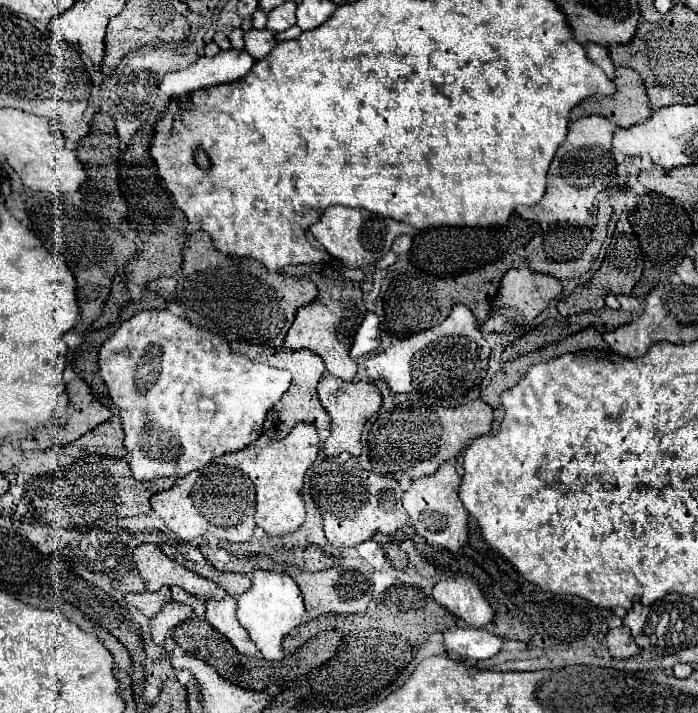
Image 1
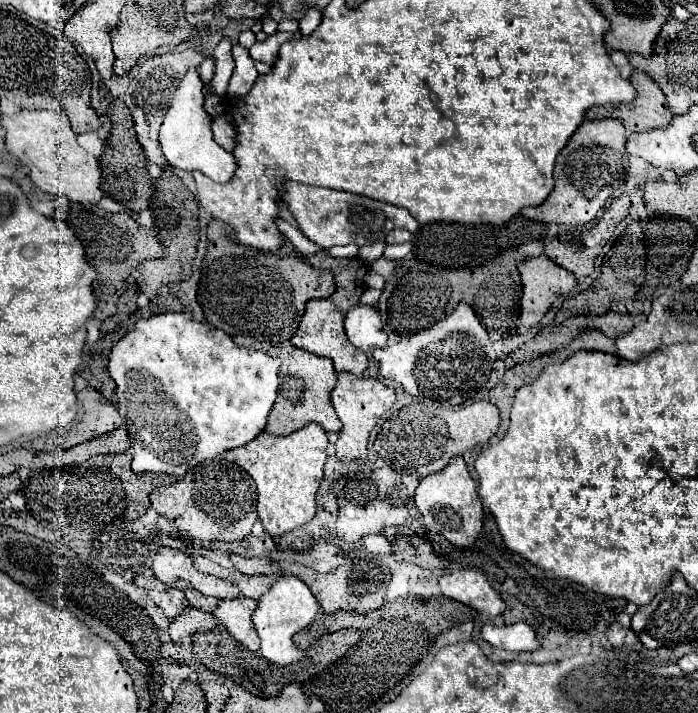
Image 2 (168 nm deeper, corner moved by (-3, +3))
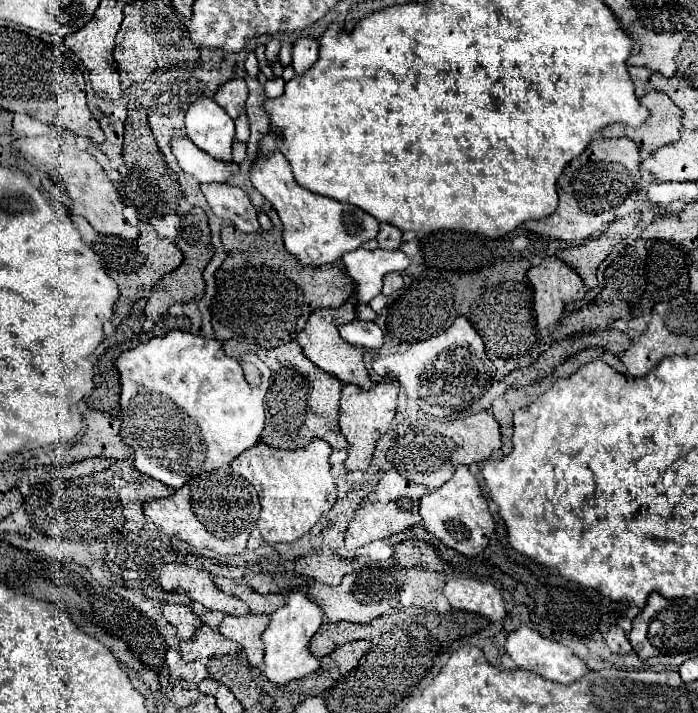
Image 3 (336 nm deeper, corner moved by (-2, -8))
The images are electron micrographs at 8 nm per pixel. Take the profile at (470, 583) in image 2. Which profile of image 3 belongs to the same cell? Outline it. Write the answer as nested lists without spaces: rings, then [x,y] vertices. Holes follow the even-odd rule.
[[[460,577],[444,585],[444,595],[450,601],[452,609],[478,613],[490,621],[502,621],[506,617],[504,599],[492,583]]]

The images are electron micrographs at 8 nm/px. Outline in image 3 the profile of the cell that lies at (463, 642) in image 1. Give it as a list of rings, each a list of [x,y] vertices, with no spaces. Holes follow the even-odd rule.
[[[520,627],[518,631],[508,635],[506,653],[512,657],[512,661],[518,667],[528,669],[528,671],[532,671],[532,673],[536,673],[536,675],[540,675],[544,679],[550,679],[550,681],[556,681],[556,683],[562,683],[562,685],[574,683],[580,677],[590,673],[590,667],[572,649],[568,649],[568,647],[548,639],[548,637],[542,637],[538,631],[530,629],[530,627]]]

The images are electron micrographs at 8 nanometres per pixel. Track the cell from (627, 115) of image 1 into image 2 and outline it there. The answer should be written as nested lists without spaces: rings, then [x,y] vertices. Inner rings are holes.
[[[633,70],[631,84],[637,90],[637,98],[633,102],[593,106],[587,110],[585,118],[619,118],[629,132],[643,132],[669,124],[673,114],[667,108],[667,100],[659,84],[641,70]]]

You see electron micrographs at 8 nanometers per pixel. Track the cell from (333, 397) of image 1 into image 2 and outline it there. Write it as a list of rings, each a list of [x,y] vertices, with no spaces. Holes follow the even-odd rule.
[[[337,372],[337,386],[331,392],[331,402],[339,420],[343,422],[337,440],[337,456],[345,456],[345,460],[365,460],[365,452],[373,452],[375,424],[389,410],[389,404],[397,402],[397,390],[375,378],[357,378],[347,372]]]

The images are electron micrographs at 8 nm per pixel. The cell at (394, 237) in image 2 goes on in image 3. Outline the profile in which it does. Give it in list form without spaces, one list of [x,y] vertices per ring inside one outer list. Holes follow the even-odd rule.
[[[380,223],[380,231],[378,231],[378,245],[382,249],[398,249],[400,247],[400,239],[402,239],[402,229],[394,227],[394,225],[388,225],[388,223]]]

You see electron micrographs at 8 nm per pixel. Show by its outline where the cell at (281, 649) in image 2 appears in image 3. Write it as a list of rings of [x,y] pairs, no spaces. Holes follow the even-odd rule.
[[[290,593],[288,603],[270,615],[270,625],[264,631],[262,639],[266,645],[266,655],[264,655],[266,677],[272,683],[286,685],[290,681],[312,675],[320,669],[320,659],[310,653],[310,641],[318,633],[322,623],[324,623],[324,611],[312,601],[308,601],[308,597],[304,597],[302,593]]]

